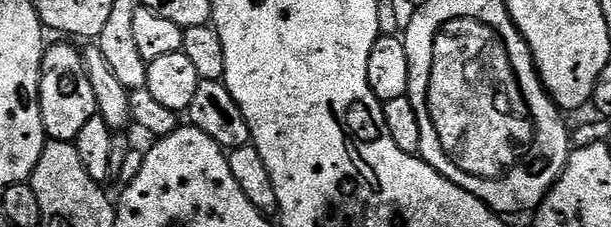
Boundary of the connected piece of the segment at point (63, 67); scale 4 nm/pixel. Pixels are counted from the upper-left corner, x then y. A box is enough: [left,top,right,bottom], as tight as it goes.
[38,42,98,141]

